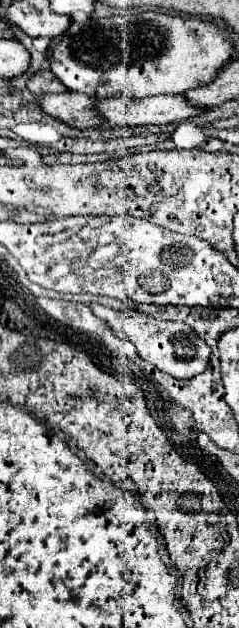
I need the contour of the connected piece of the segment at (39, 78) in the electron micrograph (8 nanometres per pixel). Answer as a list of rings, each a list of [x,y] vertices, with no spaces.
[[[42,63],[42,69],[36,71],[36,73],[28,79],[26,87],[28,87],[28,91],[30,91],[32,95],[64,93],[64,91],[66,91],[66,87],[64,87],[56,77],[54,77],[54,73],[52,73],[44,63]]]

